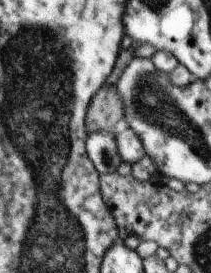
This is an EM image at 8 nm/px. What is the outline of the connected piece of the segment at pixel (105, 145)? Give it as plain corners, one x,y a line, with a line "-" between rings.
115,131
95,132
87,134
86,152
100,174
110,174
116,171
122,162
115,136

